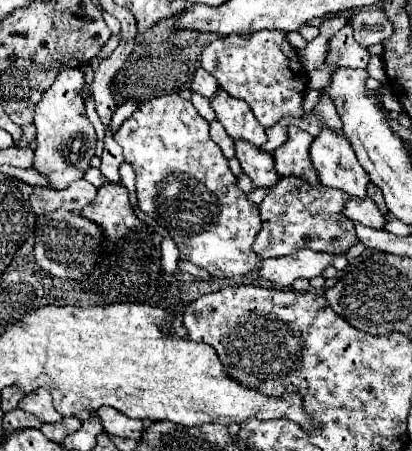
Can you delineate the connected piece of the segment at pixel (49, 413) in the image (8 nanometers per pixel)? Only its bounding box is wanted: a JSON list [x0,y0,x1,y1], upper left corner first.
[18,388,62,422]

